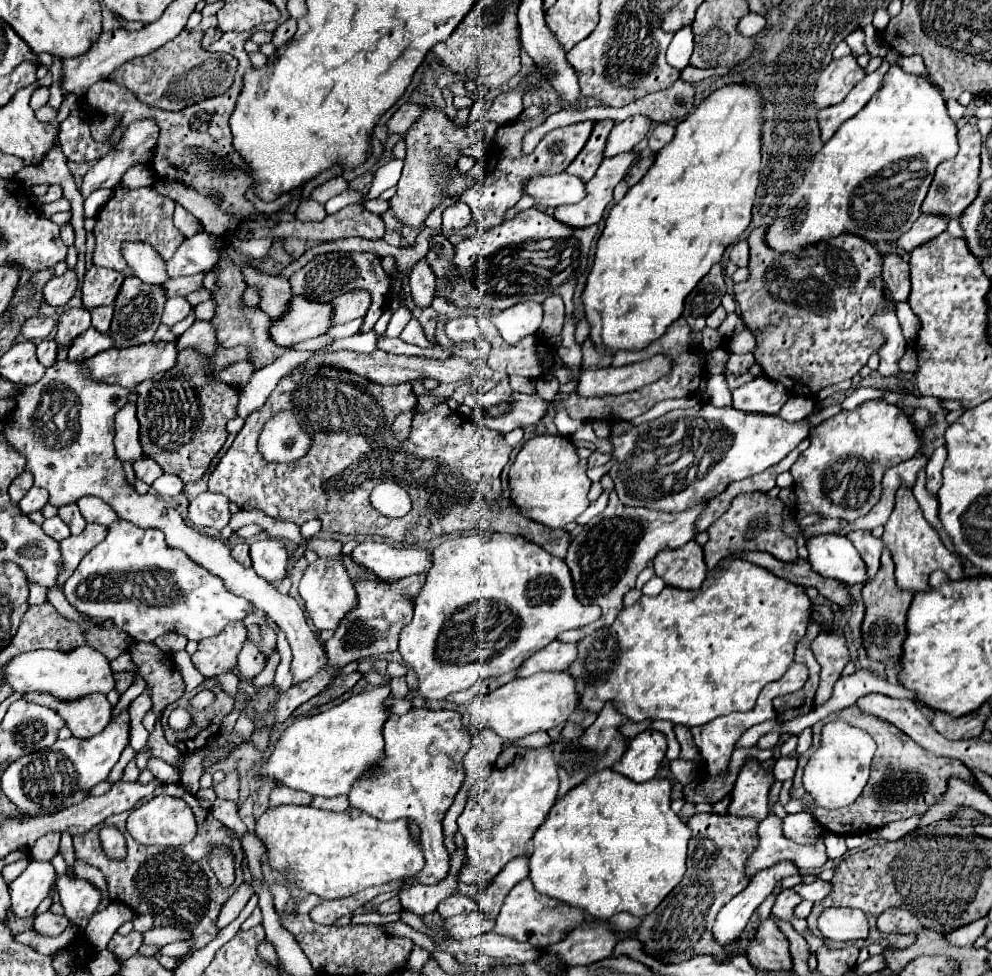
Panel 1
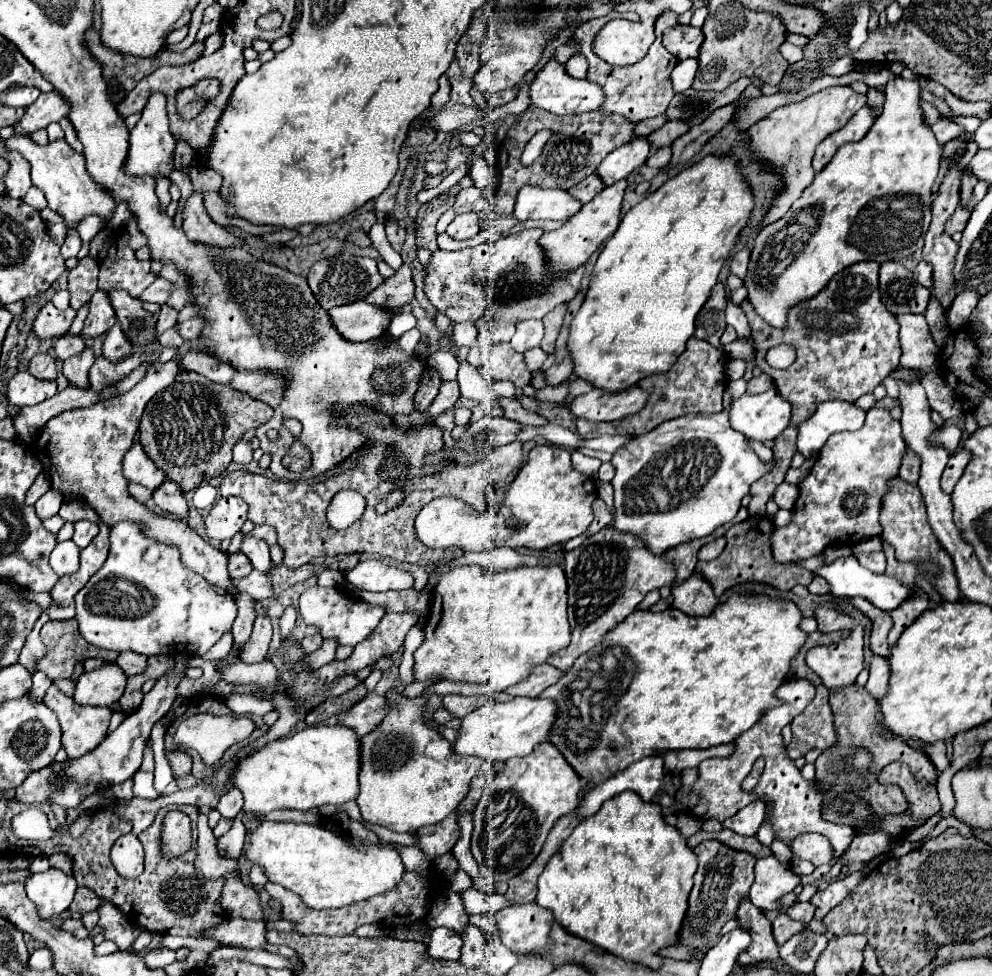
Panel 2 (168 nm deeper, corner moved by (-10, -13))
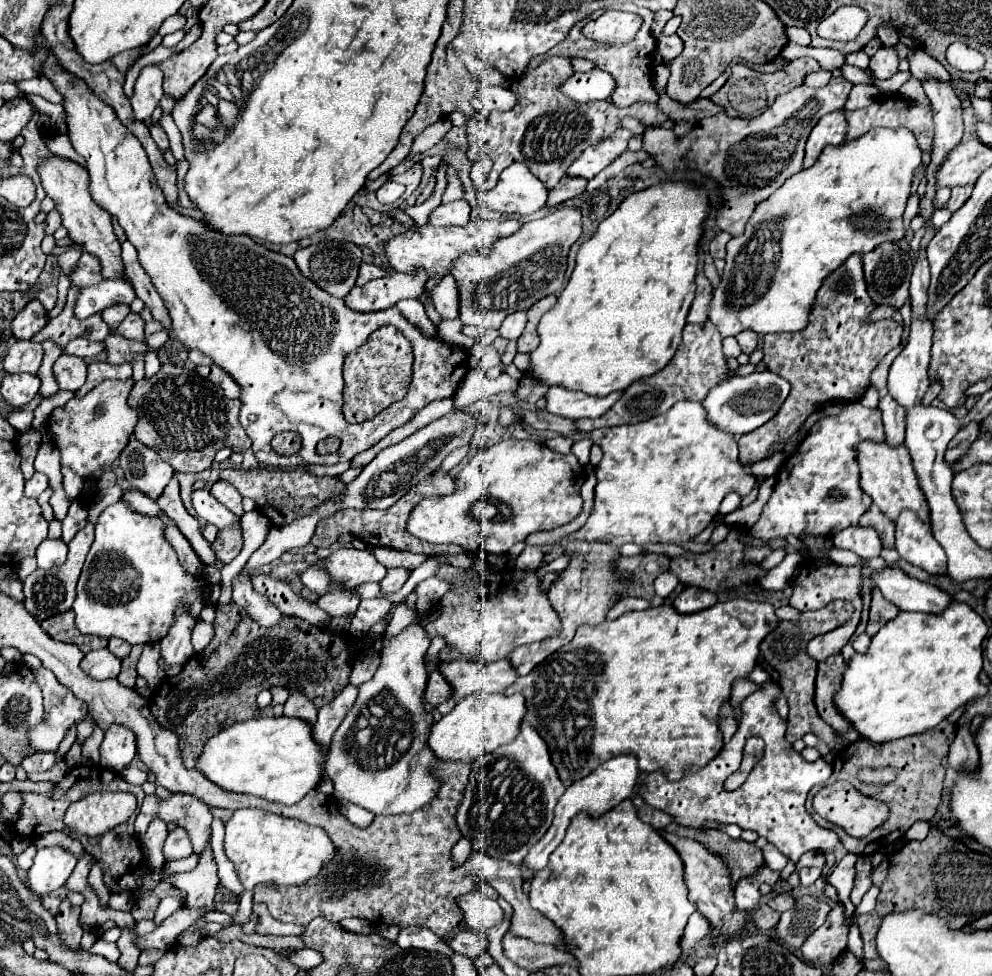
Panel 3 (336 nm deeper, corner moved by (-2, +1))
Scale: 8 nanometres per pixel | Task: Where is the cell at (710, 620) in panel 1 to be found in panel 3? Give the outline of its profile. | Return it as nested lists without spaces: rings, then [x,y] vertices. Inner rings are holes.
[[[728,599],[724,603],[716,603],[712,605],[712,609],[702,609],[700,613],[676,613],[676,609],[672,605],[658,605],[658,607],[650,607],[644,611],[628,611],[624,615],[620,615],[614,621],[604,621],[600,625],[580,625],[576,631],[576,637],[564,645],[562,649],[558,649],[556,653],[552,653],[548,659],[544,659],[540,665],[536,665],[528,675],[518,677],[516,683],[512,683],[504,693],[512,695],[512,693],[522,693],[526,697],[526,707],[528,713],[524,715],[524,719],[540,733],[540,737],[546,741],[548,749],[550,749],[550,757],[552,763],[556,765],[556,771],[562,779],[562,783],[568,787],[578,779],[584,779],[586,775],[590,775],[598,765],[602,765],[604,761],[608,761],[614,755],[620,753],[634,753],[638,757],[638,767],[640,771],[656,771],[656,769],[664,769],[668,773],[670,781],[676,781],[682,777],[682,771],[686,765],[694,763],[694,765],[706,765],[708,761],[712,761],[718,751],[722,749],[722,731],[720,731],[720,709],[722,705],[730,699],[732,695],[732,683],[736,679],[748,679],[748,675],[754,671],[754,667],[758,665],[758,655],[760,655],[760,641],[780,623],[780,619],[774,613],[774,605],[772,603],[764,603],[764,601],[748,601],[748,599]],[[744,615],[752,615],[750,623],[744,623],[742,617]]]

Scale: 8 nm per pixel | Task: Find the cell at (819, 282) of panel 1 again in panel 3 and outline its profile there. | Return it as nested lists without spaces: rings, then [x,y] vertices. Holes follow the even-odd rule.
[[[856,253],[824,279],[824,285],[816,293],[812,313],[808,315],[808,325],[802,331],[764,335],[764,363],[768,371],[784,377],[792,385],[792,391],[780,407],[780,413],[776,413],[764,429],[756,429],[756,433],[738,439],[742,463],[766,459],[772,445],[780,439],[792,437],[820,403],[830,399],[858,401],[864,395],[870,387],[870,373],[902,337],[902,325],[896,321],[872,323],[870,315],[874,309],[876,303],[866,291],[862,273],[862,255]]]

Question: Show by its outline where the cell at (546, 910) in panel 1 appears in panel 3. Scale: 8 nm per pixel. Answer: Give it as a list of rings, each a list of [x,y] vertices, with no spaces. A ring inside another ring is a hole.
[[[474,891],[468,895],[460,895],[456,899],[456,903],[462,909],[462,913],[466,915],[466,925],[470,929],[474,929],[476,933],[484,933],[484,931],[500,925],[506,919],[498,901],[488,899]]]

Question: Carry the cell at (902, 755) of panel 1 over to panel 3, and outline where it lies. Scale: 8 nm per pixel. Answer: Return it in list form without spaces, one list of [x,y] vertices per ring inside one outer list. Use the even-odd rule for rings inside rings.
[[[842,655],[828,657],[826,661],[818,663],[818,677],[816,677],[816,709],[818,715],[824,717],[826,723],[830,723],[840,733],[852,731],[852,723],[844,719],[844,715],[834,707],[832,697],[836,695],[836,689],[840,689],[840,677],[844,675],[846,661]]]

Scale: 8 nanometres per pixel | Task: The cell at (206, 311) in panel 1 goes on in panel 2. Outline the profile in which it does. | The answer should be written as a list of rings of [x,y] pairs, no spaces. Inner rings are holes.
[[[192,317],[192,319],[184,321],[184,323],[176,323],[174,327],[176,327],[176,331],[180,333],[180,337],[184,341],[194,341],[198,337],[198,333],[200,333],[200,327],[204,327],[204,323],[202,323],[202,319]]]

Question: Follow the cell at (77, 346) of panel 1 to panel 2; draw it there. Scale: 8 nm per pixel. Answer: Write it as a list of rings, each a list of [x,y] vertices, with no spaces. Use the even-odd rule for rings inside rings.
[[[138,351],[138,353],[132,355],[132,359],[124,359],[124,363],[108,363],[104,357],[100,357],[92,365],[90,387],[94,391],[102,391],[110,383],[116,383],[116,381],[122,381],[124,377],[128,377],[146,359],[148,359],[148,351],[144,351],[144,353]]]

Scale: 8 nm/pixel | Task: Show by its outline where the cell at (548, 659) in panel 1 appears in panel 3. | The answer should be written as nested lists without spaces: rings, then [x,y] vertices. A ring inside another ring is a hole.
[[[500,659],[494,663],[444,661],[438,669],[446,677],[446,681],[450,681],[456,699],[472,695],[476,691],[502,693],[518,679],[518,673],[516,669],[512,669],[512,663],[508,659]]]

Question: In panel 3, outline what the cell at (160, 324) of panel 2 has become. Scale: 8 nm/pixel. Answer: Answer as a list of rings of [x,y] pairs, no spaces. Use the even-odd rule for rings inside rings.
[[[130,313],[120,323],[120,327],[116,329],[116,333],[124,335],[128,339],[134,339],[134,341],[144,341],[144,325],[146,325],[146,321],[138,313]]]

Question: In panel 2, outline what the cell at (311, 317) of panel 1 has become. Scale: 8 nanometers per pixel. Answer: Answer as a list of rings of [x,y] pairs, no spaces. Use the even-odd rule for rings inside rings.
[[[356,301],[350,305],[336,307],[328,311],[336,329],[354,343],[362,343],[368,339],[376,339],[386,333],[392,317],[402,309],[386,309],[378,305],[370,305],[366,301]]]

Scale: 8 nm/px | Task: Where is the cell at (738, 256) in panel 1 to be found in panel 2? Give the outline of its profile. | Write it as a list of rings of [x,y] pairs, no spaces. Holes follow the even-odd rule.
[[[748,249],[738,251],[732,257],[732,261],[730,261],[730,273],[738,275],[738,277],[744,277],[746,275],[746,269],[748,269],[748,259],[750,259],[750,251]]]

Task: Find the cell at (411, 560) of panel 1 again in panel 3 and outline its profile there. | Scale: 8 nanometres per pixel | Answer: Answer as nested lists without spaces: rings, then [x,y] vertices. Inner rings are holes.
[[[354,547],[336,549],[326,563],[332,577],[344,581],[346,587],[354,587],[368,581],[380,581],[386,575],[386,567],[376,561],[370,551],[360,551]]]

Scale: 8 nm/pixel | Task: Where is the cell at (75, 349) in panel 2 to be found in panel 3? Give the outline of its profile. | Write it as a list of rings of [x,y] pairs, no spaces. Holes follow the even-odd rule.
[[[80,337],[76,341],[68,341],[68,347],[64,347],[64,353],[78,355],[82,359],[94,359],[100,351],[104,351],[104,343],[94,343],[84,337]]]

